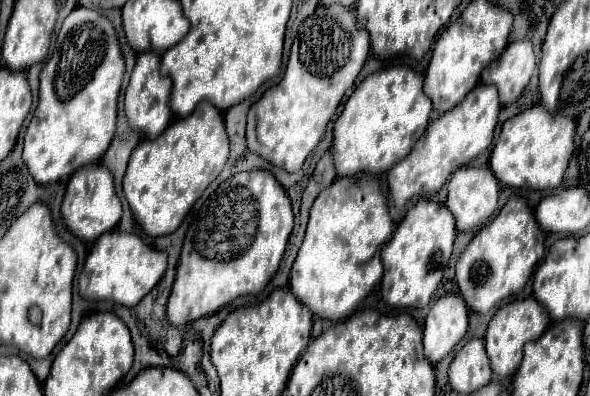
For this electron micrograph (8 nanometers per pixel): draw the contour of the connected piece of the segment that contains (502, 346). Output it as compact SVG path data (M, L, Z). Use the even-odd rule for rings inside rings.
M524 298L524 300L512 300L504 304L490 320L488 332L484 338L486 352L490 358L490 366L498 378L506 378L514 374L522 362L524 356L524 344L540 338L540 334L546 330L550 318L544 306L540 306L534 298Z

